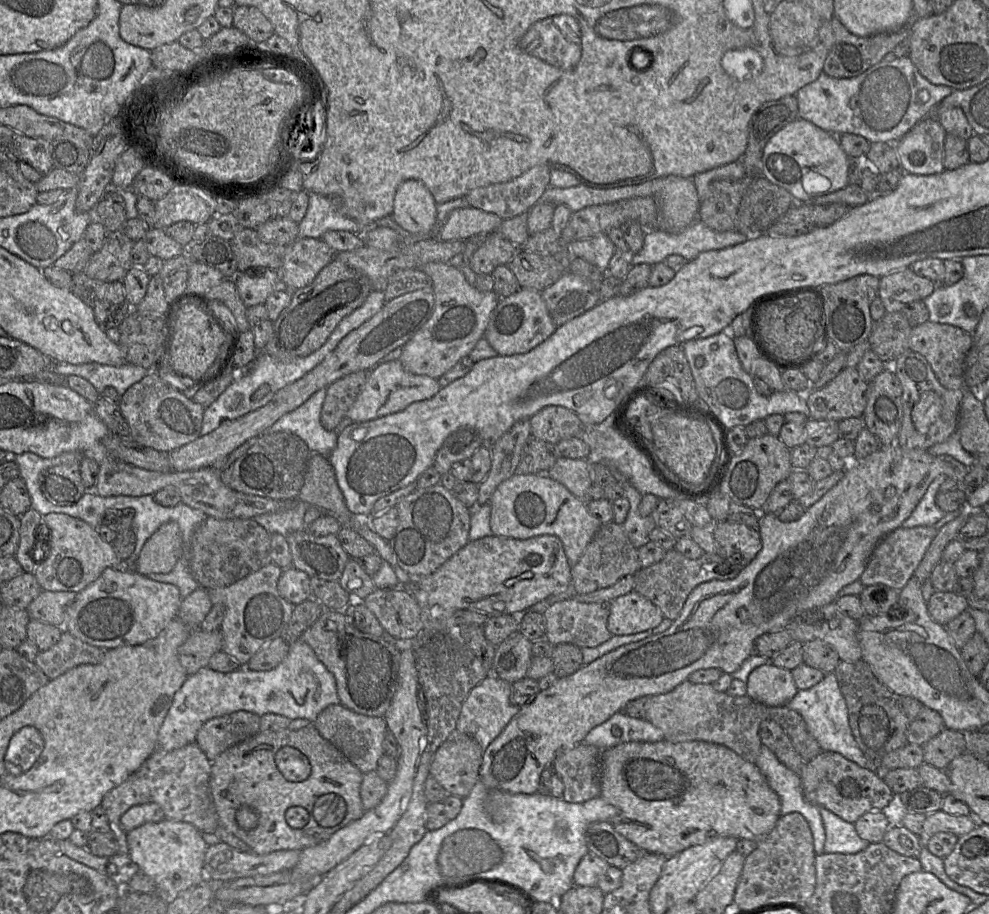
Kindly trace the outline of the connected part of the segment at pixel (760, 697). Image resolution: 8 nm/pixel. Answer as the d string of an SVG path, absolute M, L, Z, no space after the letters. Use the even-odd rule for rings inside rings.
M772 663L755 668L746 686L748 697L772 707L786 705L798 692L792 672Z

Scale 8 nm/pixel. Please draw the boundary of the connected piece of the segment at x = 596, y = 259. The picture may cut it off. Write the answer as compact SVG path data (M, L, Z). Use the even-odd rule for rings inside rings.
M605 233L574 241L569 244L569 248L572 257L584 259L602 272L607 272L609 262L616 251L615 245Z

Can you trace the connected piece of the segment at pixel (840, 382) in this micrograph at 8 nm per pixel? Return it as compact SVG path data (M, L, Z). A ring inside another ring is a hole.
M845 367L834 379L821 388L805 394L813 420L841 421L862 417L867 404L868 383L856 367Z

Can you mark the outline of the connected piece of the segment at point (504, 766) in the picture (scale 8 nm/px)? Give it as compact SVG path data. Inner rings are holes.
M899 444L880 446L880 448L868 455L867 457L848 462L842 479L831 488L816 503L805 510L803 515L792 522L782 522L776 514L760 514L757 524L762 549L756 557L745 566L737 577L730 580L710 580L698 585L688 596L679 616L673 620L670 628L662 633L652 635L641 641L623 645L602 657L596 659L590 664L583 665L578 671L564 678L559 678L551 687L546 690L540 690L534 700L520 707L518 713L511 719L503 731L486 747L483 754L482 765L480 769L480 780L490 788L499 789L511 794L534 794L537 793L540 776L545 767L552 767L554 759L562 752L570 750L582 743L587 734L596 726L606 722L615 713L623 710L625 705L637 698L643 696L660 695L672 691L676 686L688 680L691 673L700 669L719 669L722 673L732 674L742 665L750 655L755 653L755 640L768 632L778 632L786 629L790 621L803 611L821 607L835 602L840 590L859 580L864 572L866 565L877 544L890 532L901 527L902 523L913 512L923 495L925 494L930 483L939 475L944 474L954 479L956 482L962 482L969 468L955 460L949 455L932 455L928 450L905 449Z

